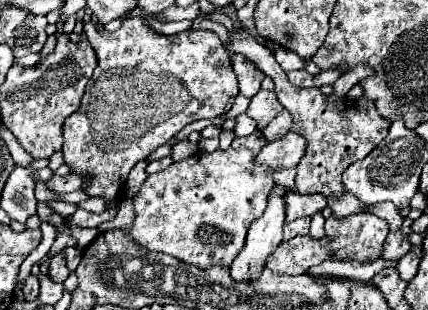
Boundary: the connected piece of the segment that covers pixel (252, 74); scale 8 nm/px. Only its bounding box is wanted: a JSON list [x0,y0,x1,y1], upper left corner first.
[232,54,264,98]

